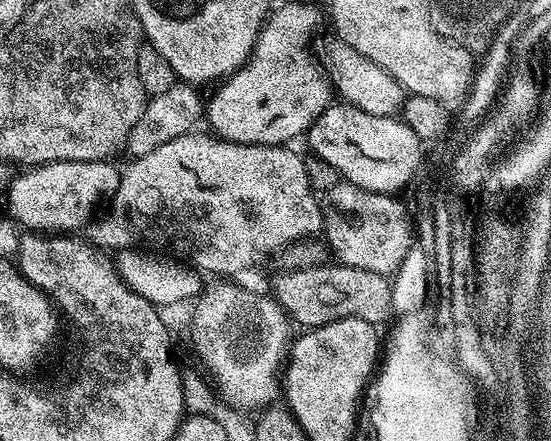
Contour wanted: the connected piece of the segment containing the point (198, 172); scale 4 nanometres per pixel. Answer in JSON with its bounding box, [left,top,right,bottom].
[86,130,323,278]

